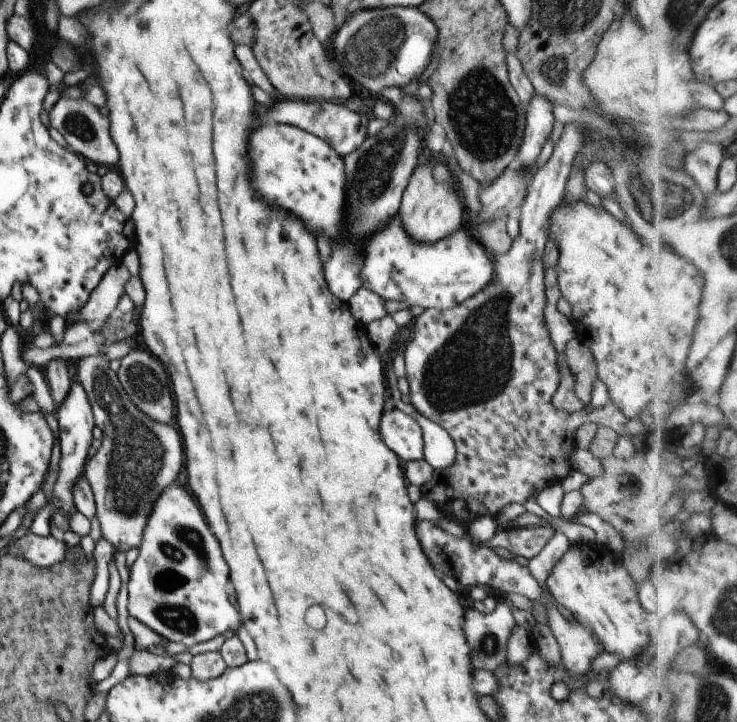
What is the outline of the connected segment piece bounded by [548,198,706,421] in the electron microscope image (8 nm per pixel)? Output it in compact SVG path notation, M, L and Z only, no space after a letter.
M562 198L562 202L558 204L558 208L552 212L550 226L548 226L548 238L556 238L554 242L558 242L559 257L555 266L558 274L558 286L560 287L561 296L566 298L570 306L572 306L572 316L569 318L569 321L575 328L576 337L583 345L590 348L595 358L597 378L600 378L608 387L609 400L612 400L618 406L618 410L630 421L638 418L650 408L665 406L670 399L674 384L677 380L684 377L687 370L686 360L688 360L688 354L690 354L690 346L694 342L696 326L700 322L700 306L702 306L702 294L704 294L706 280L704 280L702 272L692 262L688 262L686 258L678 256L676 252L668 252L668 250L664 250L664 252L662 250L652 252L650 248L646 248L630 228L626 228L624 224L620 224L608 212L596 210L594 205L586 202L584 199L574 202L572 206L564 206L564 199Z

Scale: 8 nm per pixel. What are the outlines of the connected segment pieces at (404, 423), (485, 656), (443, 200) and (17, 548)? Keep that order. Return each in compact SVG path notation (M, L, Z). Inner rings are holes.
M397 407L383 412L379 424L380 434L390 447L406 462L423 458L423 434L418 423Z
M498 603L493 612L483 614L472 607L466 610L466 640L474 650L474 668L496 670L506 661L506 645L516 624L512 603Z
M428 162L428 164L418 166L418 170L414 170L398 209L402 228L414 242L432 244L462 228L462 218L464 218L462 210L464 208L460 206L460 200L456 196L454 188L448 186L448 182L450 182L450 172L444 166L444 162Z
M32 531L8 544L8 554L24 558L37 567L58 564L66 556L66 545L60 536L39 536Z

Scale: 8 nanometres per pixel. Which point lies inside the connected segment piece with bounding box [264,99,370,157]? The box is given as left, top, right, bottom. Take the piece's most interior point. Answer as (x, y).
(345, 130)

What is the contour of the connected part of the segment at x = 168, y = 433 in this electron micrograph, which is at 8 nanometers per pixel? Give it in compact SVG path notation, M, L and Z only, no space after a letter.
M84 356L78 360L77 381L84 386L88 400L92 406L95 426L101 433L102 445L96 454L86 461L83 476L90 484L95 498L95 516L100 522L101 537L106 538L116 552L128 552L132 548L140 546L142 534L148 516L152 512L154 502L160 498L166 486L176 482L182 462L184 462L184 450L180 442L180 434L170 424L154 422L150 416L142 414L120 384L118 374L110 369L110 360L104 356Z

